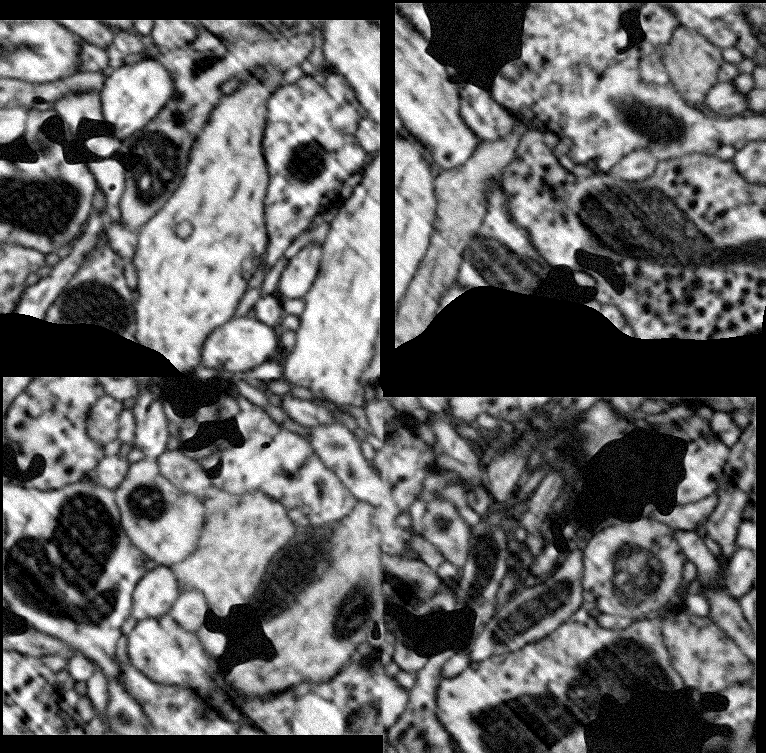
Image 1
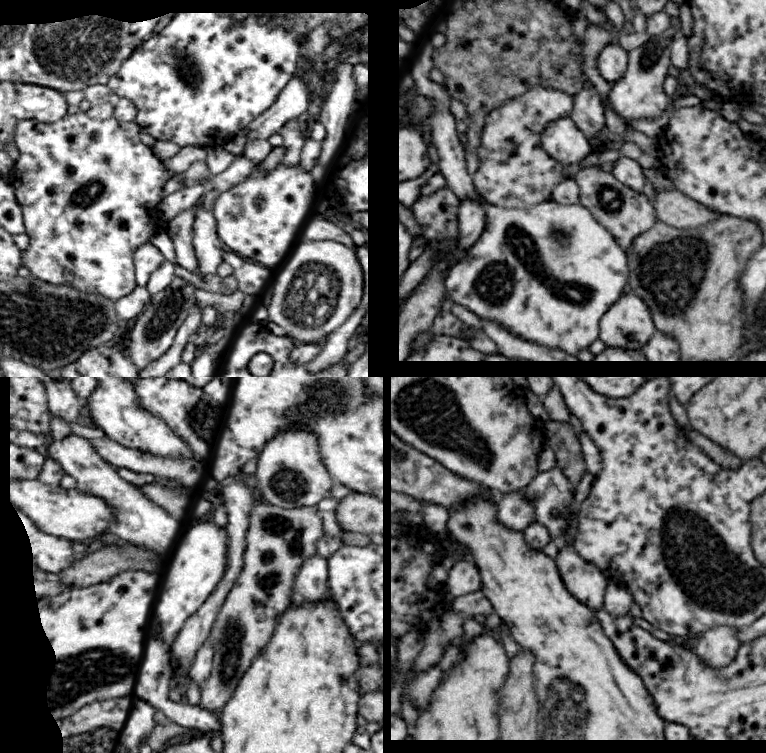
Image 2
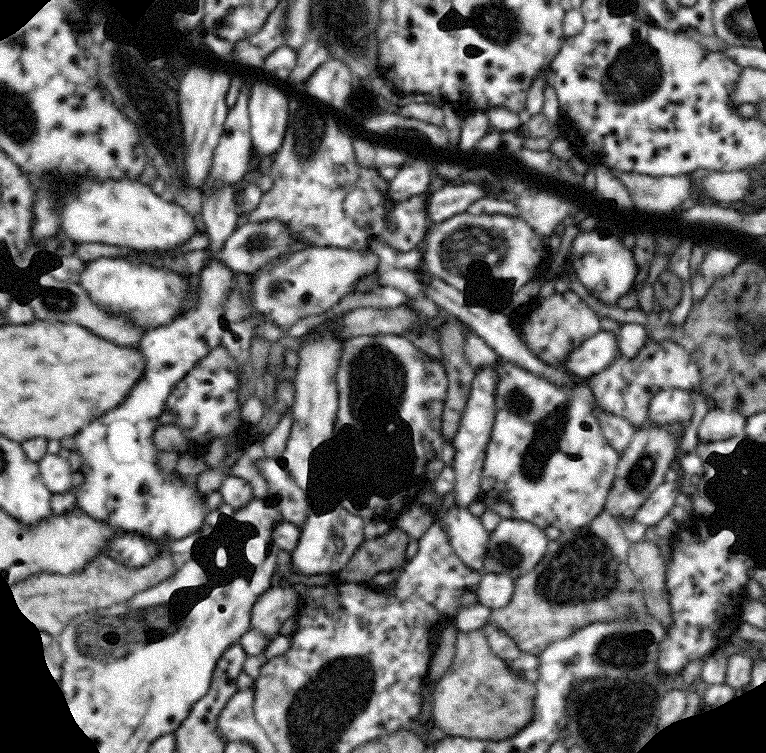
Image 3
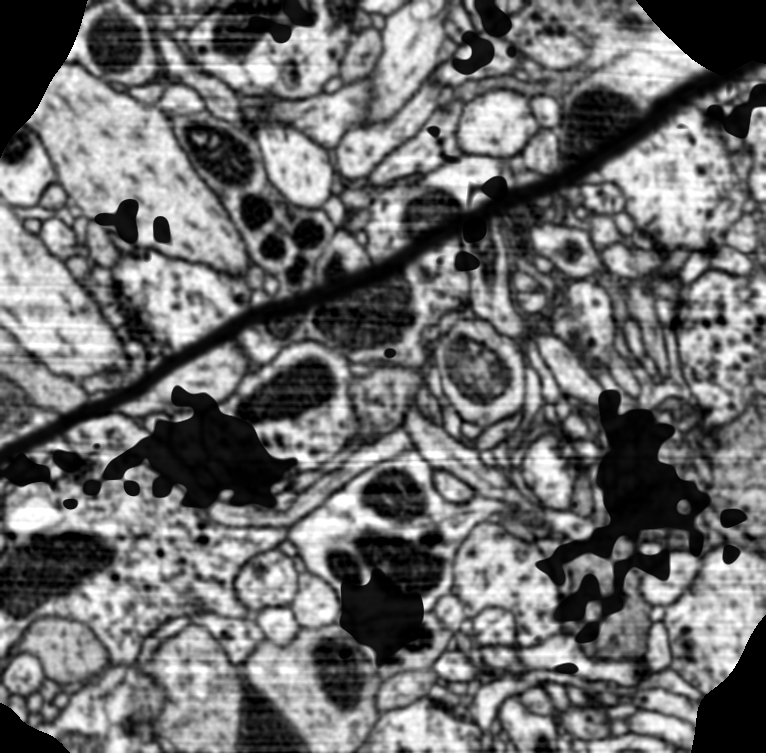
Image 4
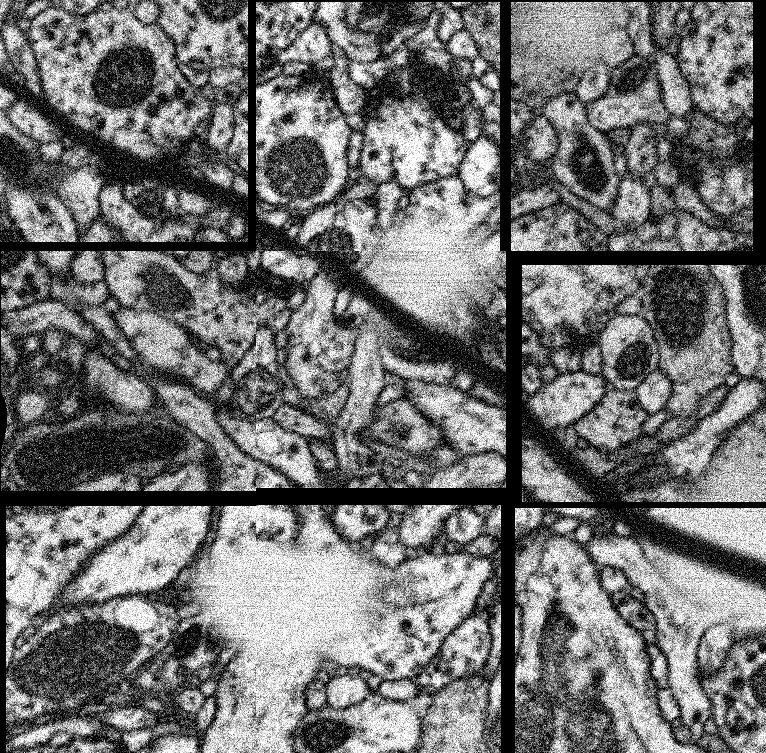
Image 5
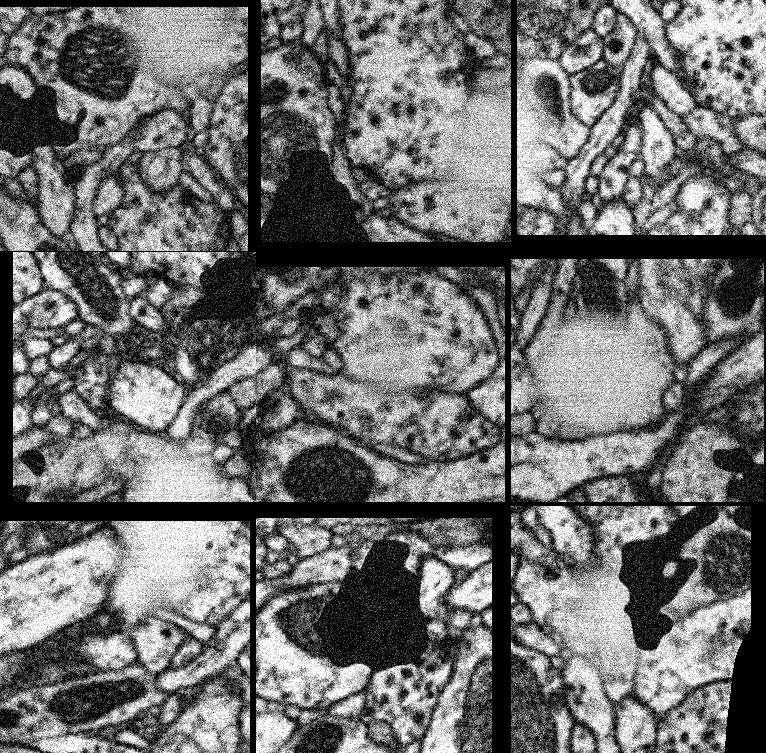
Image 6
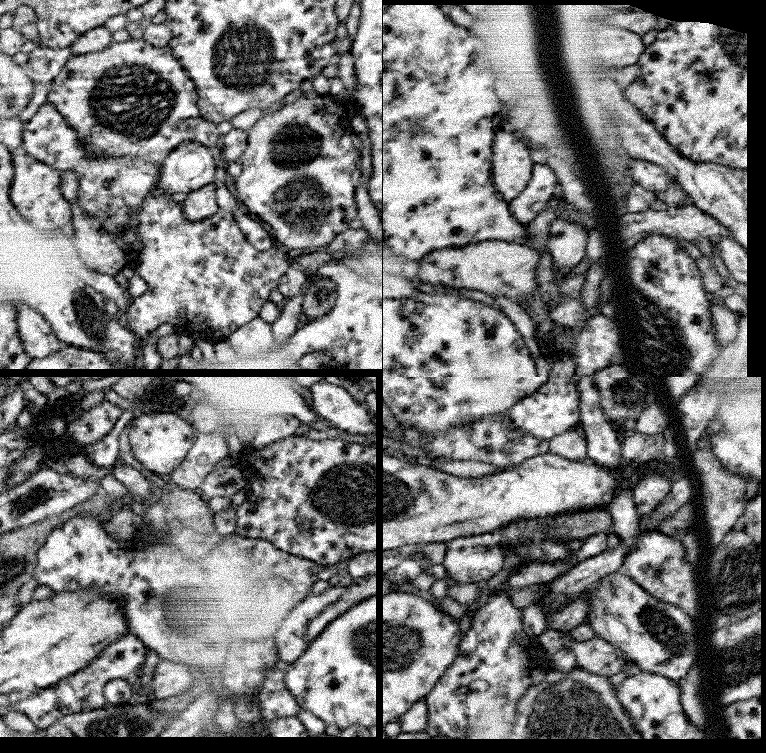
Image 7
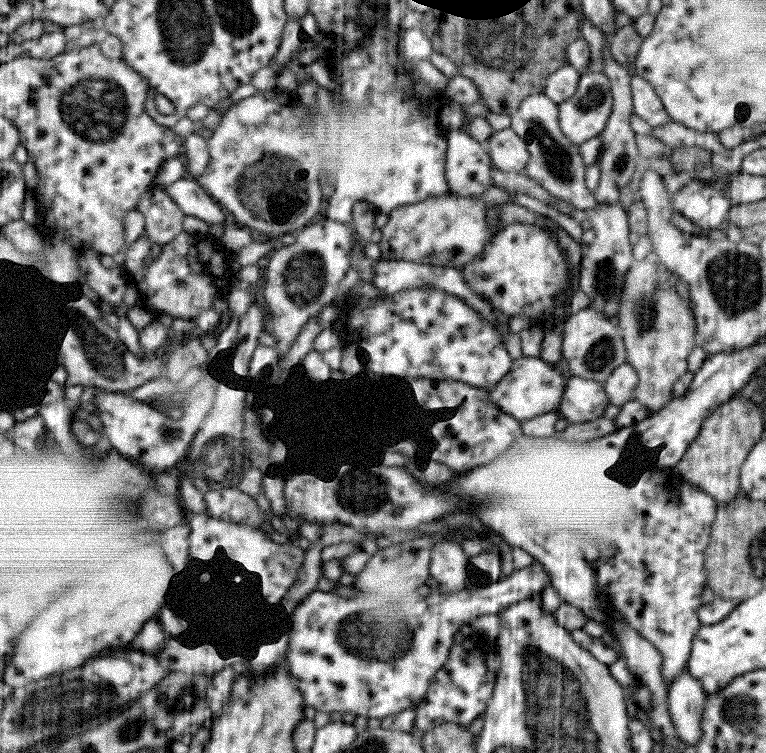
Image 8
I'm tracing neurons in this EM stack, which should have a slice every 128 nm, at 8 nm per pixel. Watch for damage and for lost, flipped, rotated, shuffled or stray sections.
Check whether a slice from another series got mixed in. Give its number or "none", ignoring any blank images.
none

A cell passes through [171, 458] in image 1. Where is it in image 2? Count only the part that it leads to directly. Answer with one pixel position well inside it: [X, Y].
[675, 209]

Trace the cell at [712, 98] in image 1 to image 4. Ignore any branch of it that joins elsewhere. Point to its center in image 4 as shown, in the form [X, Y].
[21, 674]

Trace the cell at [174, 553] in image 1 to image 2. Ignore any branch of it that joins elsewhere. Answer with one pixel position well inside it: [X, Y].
[626, 214]

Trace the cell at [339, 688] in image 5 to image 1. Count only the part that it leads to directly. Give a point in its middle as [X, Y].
[300, 275]

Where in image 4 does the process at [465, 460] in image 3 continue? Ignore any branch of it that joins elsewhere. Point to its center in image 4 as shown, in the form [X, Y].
[118, 546]

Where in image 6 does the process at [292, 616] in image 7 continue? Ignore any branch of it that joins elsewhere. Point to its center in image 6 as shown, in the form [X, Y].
[354, 563]

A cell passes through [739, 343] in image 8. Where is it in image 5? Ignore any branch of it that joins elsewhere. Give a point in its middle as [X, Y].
[765, 289]

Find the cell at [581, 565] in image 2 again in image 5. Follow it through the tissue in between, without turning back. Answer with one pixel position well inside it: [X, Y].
[681, 626]

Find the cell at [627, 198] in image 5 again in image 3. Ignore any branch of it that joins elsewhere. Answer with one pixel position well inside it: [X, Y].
[667, 497]

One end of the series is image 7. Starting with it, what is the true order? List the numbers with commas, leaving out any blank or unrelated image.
7, 6, 8, 5, 3, 2, 4, 1

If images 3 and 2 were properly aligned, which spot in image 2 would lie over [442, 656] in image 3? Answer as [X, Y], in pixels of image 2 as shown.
[693, 440]

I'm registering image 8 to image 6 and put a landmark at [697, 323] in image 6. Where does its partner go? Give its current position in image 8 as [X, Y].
[703, 314]

